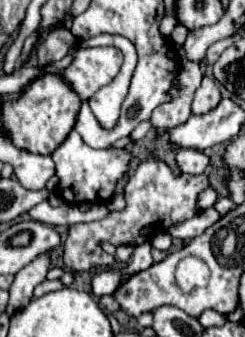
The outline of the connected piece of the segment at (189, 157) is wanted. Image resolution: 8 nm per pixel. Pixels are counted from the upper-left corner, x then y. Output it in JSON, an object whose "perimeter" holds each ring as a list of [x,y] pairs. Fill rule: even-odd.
{"perimeter":[[[180,149],[176,159],[182,173],[190,173],[190,175],[204,173],[204,169],[210,165],[210,157],[198,149]]]}

